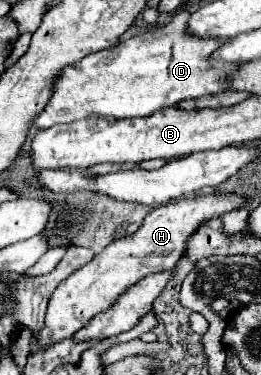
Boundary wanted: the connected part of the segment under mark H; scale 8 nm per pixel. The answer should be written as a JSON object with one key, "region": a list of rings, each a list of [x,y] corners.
{"region":[[[210,194],[192,200],[174,200],[166,206],[152,210],[140,230],[134,236],[114,240],[102,252],[98,252],[98,260],[90,260],[88,264],[74,270],[52,294],[48,312],[44,318],[44,328],[36,336],[36,344],[46,350],[70,336],[74,336],[82,326],[86,326],[94,316],[106,312],[130,286],[138,284],[142,278],[174,268],[174,262],[182,256],[190,234],[206,220],[220,218],[230,210],[242,208],[242,202],[234,198],[234,194]]]}

